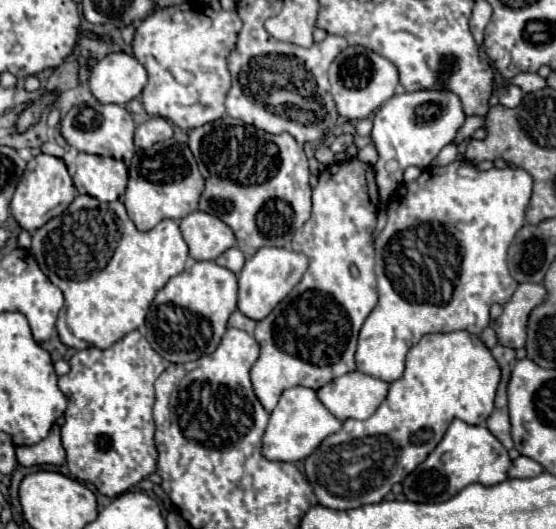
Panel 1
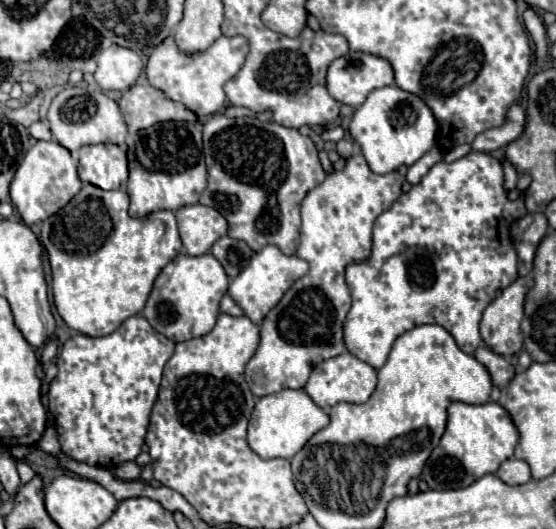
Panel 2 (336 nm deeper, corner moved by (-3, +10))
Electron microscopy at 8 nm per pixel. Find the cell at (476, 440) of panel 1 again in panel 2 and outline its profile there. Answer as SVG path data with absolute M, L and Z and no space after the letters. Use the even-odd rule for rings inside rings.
M452 402L448 406L448 426L440 440L440 444L430 454L422 478L432 490L452 490L466 488L472 480L478 480L484 474L496 472L498 466L514 454L516 446L516 428L504 412L504 408L496 402L472 406L464 402Z

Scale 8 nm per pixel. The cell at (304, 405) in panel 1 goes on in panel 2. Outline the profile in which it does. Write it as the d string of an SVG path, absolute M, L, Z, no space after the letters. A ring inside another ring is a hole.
M284 388L276 394L264 396L256 402L248 424L248 446L260 458L292 458L320 428L328 426L330 416L324 408L316 406L314 400L302 390Z

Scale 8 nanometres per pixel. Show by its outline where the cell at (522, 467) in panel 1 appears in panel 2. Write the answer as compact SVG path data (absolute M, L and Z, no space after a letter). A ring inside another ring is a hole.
M508 458L506 462L502 462L496 476L500 476L500 480L504 480L506 484L512 484L512 486L526 484L526 482L532 480L530 466L524 460L518 460L518 458Z

